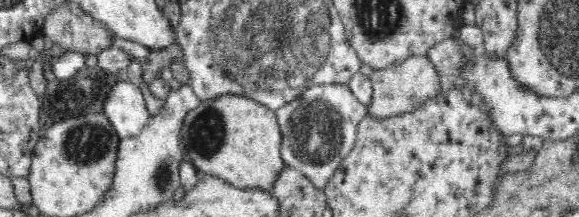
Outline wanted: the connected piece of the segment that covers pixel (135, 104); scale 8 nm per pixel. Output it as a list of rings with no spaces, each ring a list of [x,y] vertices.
[[[124,78],[113,87],[103,114],[109,118],[121,140],[138,136],[150,122],[141,90]]]

